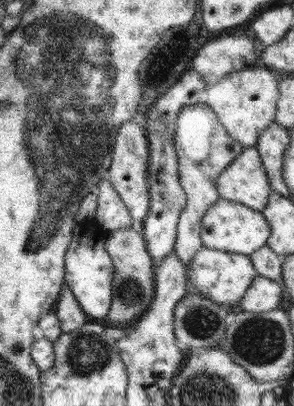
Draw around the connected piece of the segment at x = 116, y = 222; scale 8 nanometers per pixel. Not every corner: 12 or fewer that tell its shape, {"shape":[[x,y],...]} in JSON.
{"shape":[[109,180],[96,185],[97,221],[106,231],[133,220]]}

